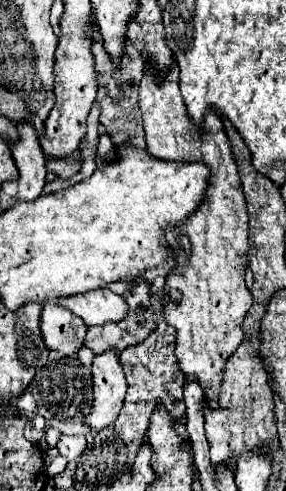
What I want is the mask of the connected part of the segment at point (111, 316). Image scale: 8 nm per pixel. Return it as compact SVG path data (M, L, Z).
M107 287L89 291L85 295L73 295L73 297L59 297L55 299L57 305L69 309L73 315L81 317L87 327L91 325L103 325L107 321L119 321L127 313L125 299L109 291Z

